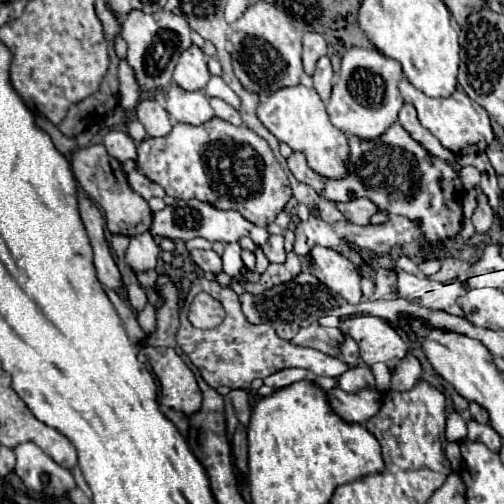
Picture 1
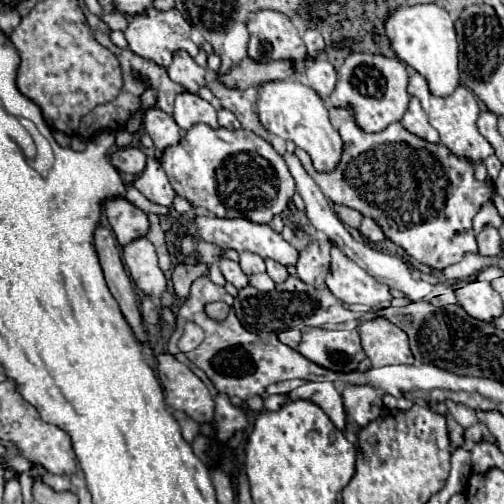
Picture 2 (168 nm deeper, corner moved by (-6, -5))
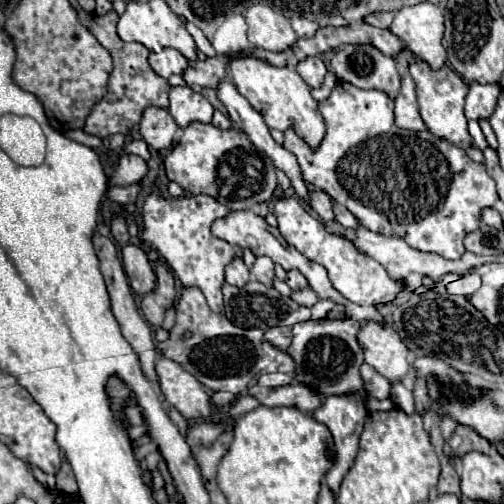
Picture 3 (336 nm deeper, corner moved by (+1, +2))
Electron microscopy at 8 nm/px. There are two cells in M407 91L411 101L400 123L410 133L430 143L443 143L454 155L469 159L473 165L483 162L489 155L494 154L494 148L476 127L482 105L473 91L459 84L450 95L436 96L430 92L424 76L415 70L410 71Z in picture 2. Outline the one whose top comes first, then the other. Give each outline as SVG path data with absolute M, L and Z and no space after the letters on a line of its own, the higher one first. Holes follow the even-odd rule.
M415 70L410 71L407 91L410 96L418 98L422 108L428 114L430 125L439 133L439 142L448 147L454 155L465 157L475 165L483 162L489 155L494 154L494 148L492 148L492 145L486 141L484 136L478 131L478 127L476 127L476 121L482 105L473 91L469 91L468 88L459 84L450 95L436 96L430 92L424 76Z
M411 96L408 110L404 112L400 123L406 130L421 139L425 139L430 143L438 143L440 141L438 131L430 125L428 114L422 108L422 104L417 97Z

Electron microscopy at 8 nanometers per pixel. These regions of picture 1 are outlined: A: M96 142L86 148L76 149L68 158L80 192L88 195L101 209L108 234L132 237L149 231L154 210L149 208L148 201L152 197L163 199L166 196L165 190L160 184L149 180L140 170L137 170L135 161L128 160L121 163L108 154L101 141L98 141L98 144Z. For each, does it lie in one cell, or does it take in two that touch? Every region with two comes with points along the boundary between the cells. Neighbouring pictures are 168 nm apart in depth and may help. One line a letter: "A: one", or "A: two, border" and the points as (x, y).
A: two, border (123, 163), (122, 169), (127, 183), (147, 201)

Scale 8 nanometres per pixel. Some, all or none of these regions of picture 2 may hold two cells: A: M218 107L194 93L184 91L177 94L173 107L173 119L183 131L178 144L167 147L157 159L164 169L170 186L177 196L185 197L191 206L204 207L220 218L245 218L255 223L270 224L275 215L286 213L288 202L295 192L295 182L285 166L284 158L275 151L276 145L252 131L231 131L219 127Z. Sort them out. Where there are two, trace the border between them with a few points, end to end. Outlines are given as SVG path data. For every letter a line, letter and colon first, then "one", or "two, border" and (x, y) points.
A: two, border (219, 128), (212, 128), (207, 124), (197, 123), (183, 131)

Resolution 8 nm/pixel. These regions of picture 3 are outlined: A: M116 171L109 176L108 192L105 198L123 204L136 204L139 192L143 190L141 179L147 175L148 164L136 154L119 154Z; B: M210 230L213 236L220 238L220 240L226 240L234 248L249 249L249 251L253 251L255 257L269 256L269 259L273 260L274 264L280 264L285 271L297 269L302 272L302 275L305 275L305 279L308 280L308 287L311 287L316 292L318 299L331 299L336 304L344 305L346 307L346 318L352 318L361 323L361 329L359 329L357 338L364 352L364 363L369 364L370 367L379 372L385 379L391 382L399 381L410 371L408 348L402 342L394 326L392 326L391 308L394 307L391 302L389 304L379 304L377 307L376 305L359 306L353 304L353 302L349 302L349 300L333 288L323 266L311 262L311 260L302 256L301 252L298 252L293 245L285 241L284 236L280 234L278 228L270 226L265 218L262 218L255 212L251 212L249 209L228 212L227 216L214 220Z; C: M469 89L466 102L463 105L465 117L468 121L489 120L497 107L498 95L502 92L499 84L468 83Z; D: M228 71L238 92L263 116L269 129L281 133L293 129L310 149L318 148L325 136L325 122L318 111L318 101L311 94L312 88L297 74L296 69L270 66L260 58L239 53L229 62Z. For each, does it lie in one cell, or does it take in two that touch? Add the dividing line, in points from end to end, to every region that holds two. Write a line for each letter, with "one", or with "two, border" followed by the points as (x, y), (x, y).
A: two, border (140, 181), (128, 185), (110, 185)
B: two, border (376, 307), (382, 321), (376, 322), (372, 319), (366, 319), (361, 323)
C: one
D: one

